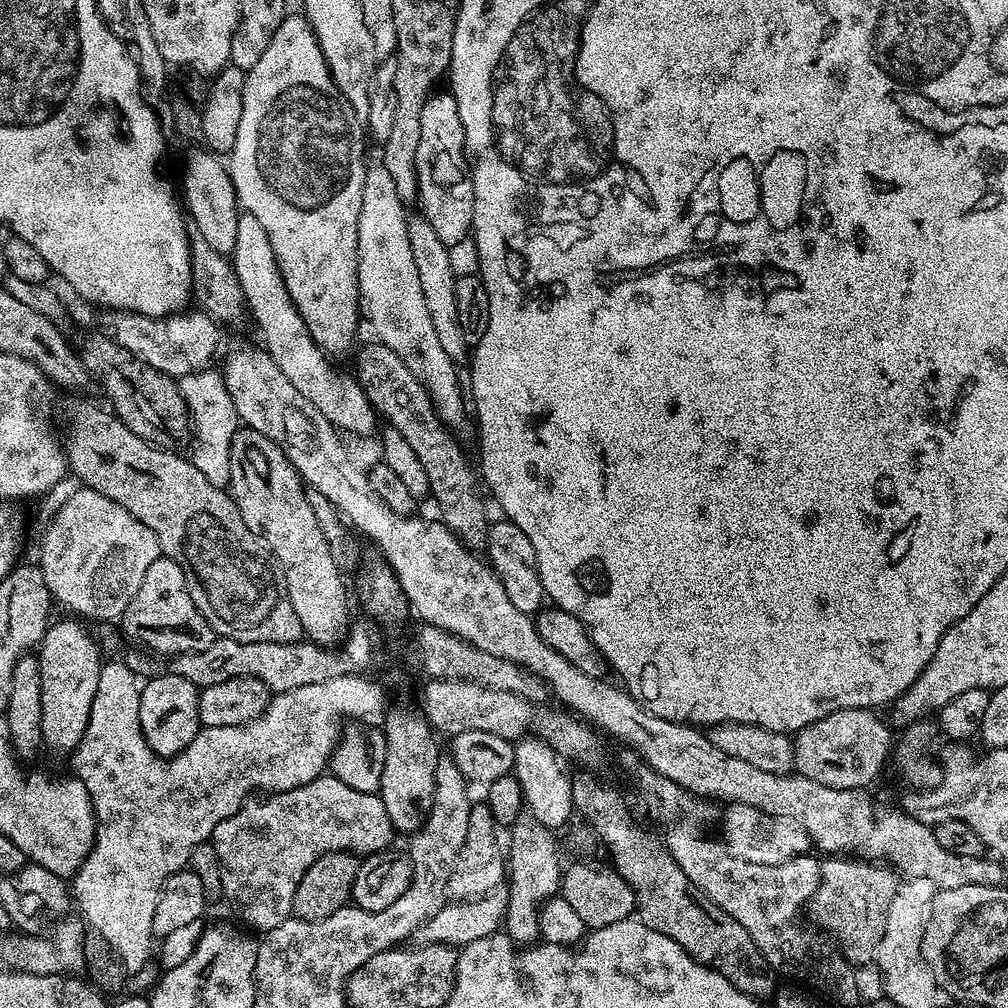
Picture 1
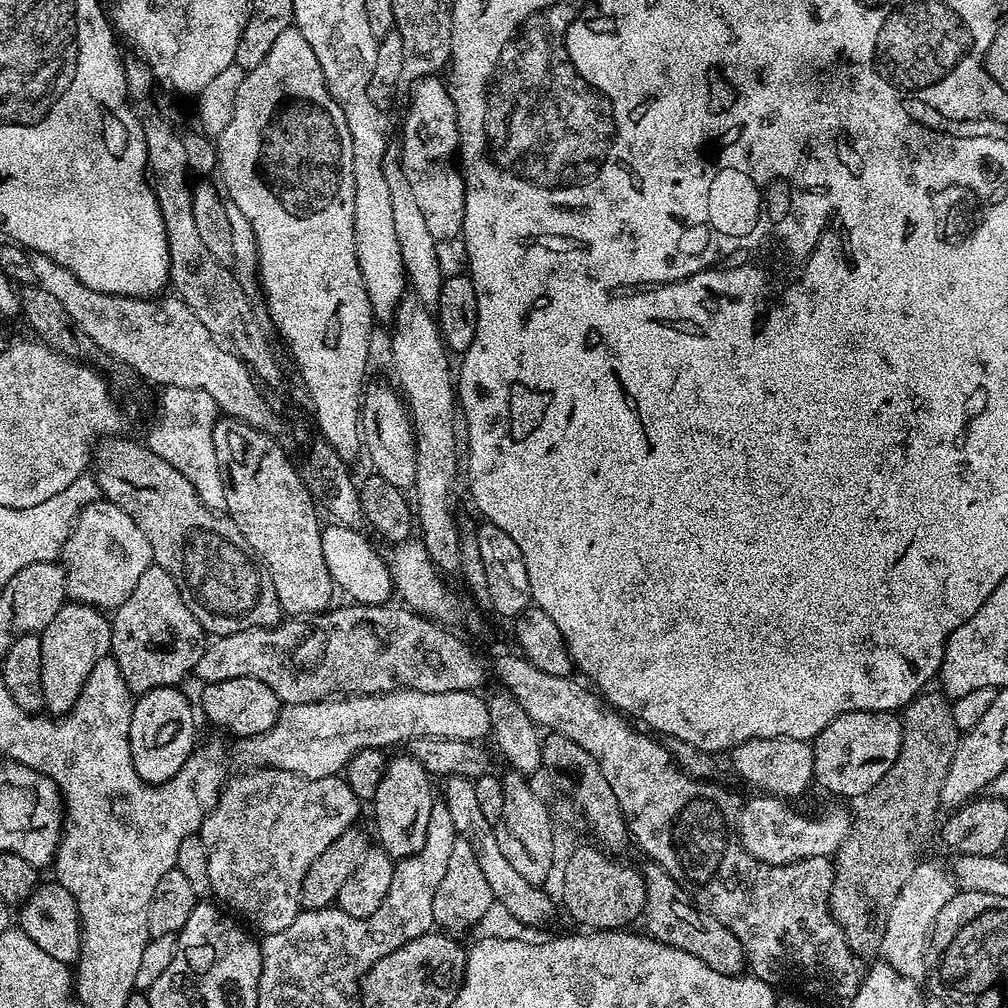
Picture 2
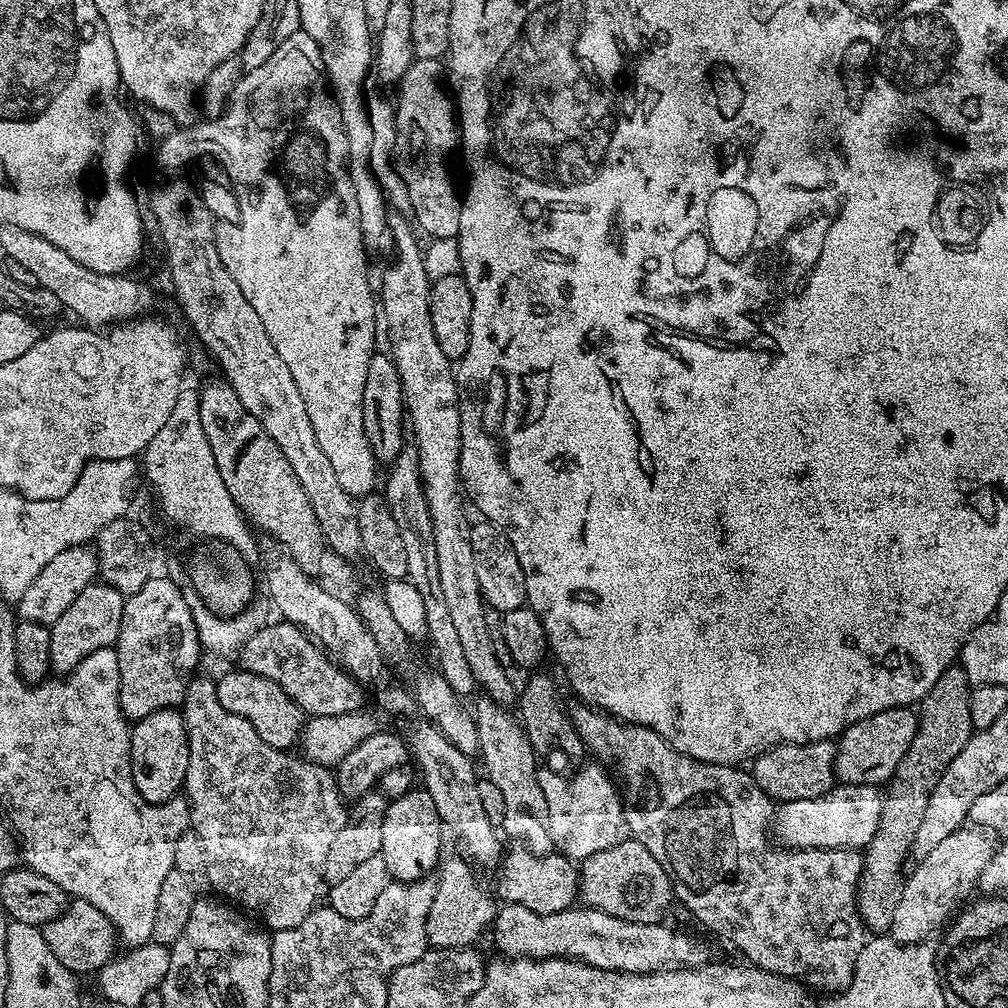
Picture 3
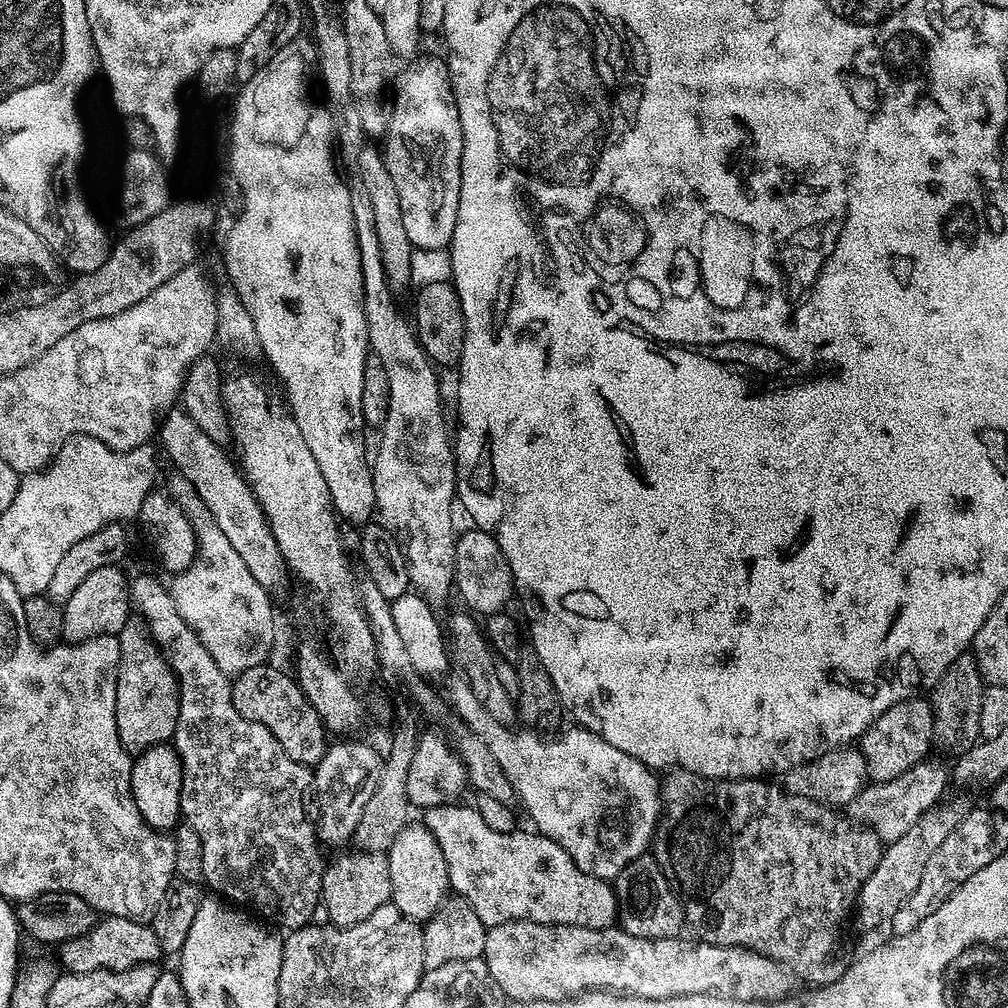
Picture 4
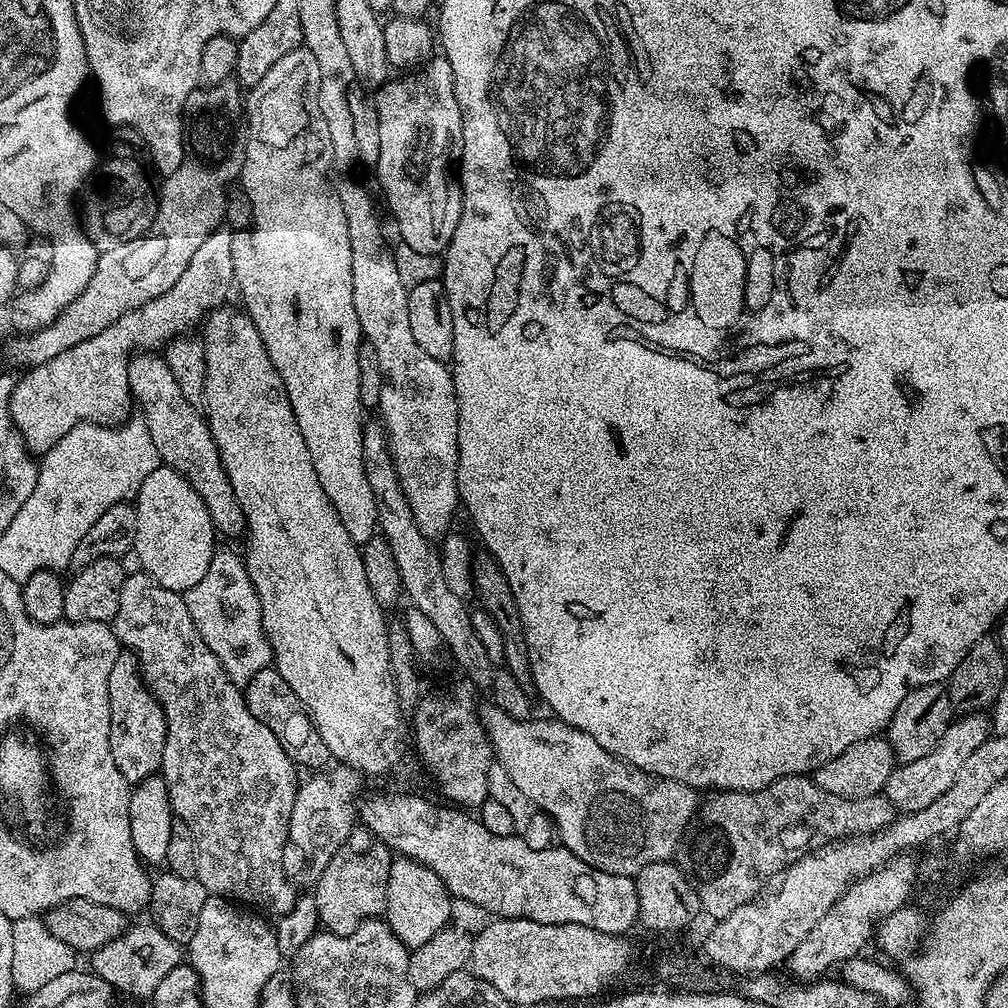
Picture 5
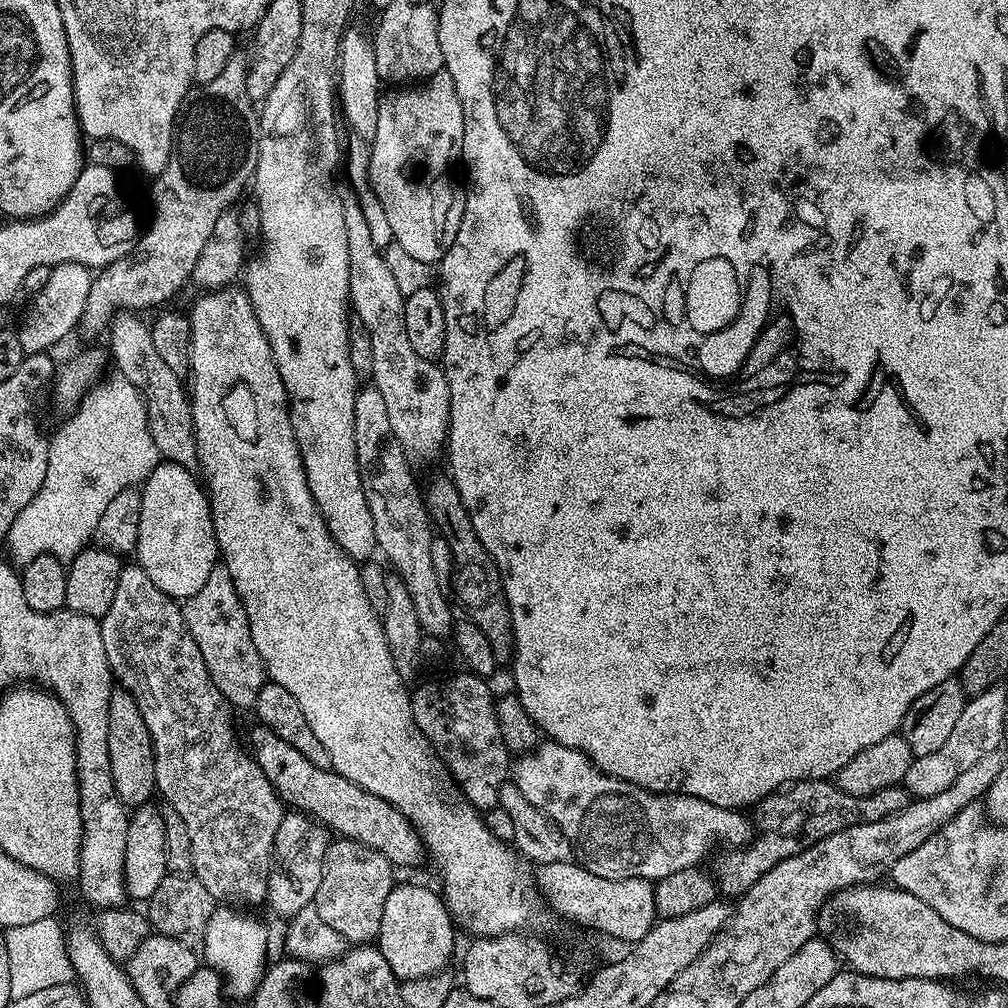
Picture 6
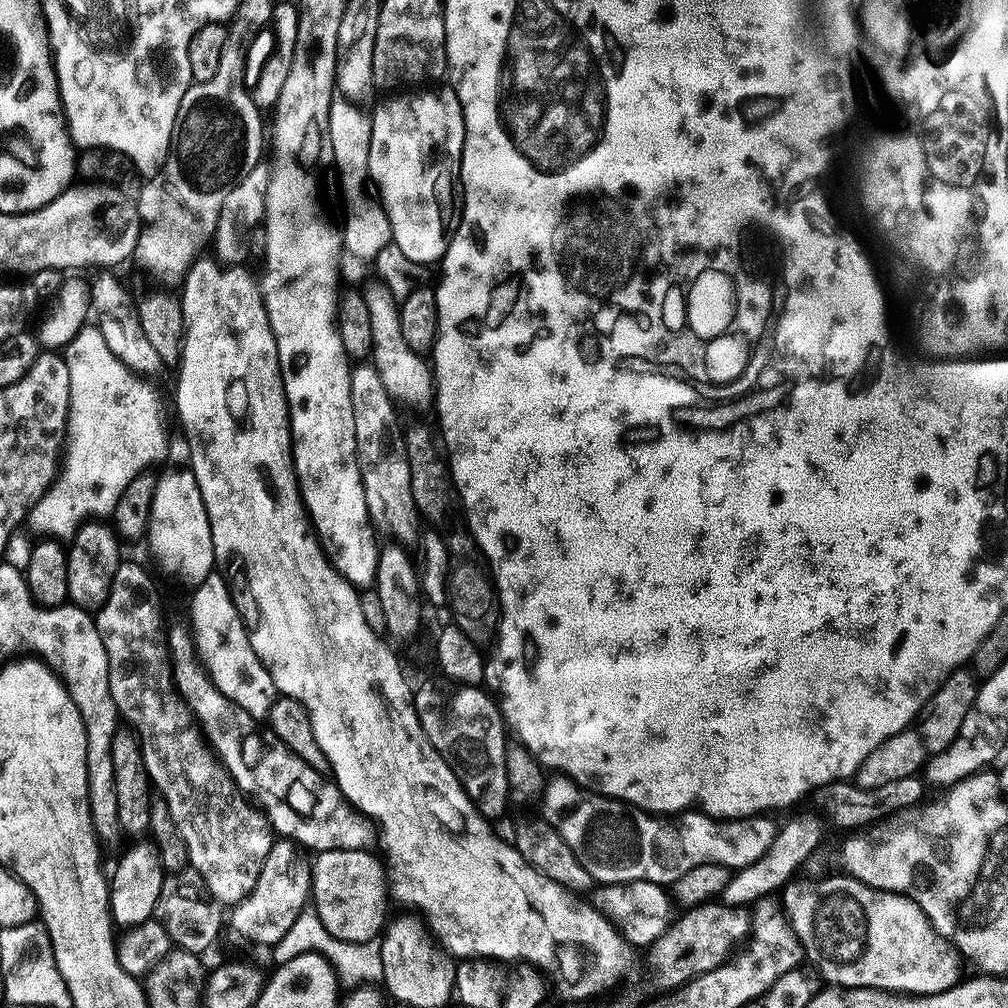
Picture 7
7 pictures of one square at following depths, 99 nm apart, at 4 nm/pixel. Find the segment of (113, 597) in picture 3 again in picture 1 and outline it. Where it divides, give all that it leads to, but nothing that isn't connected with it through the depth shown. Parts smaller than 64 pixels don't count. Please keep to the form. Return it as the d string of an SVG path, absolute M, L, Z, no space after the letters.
M79 619L49 623L38 645L42 674L42 734L47 747L71 753L82 738L90 718L90 706L98 690L98 674L102 667L101 645Z

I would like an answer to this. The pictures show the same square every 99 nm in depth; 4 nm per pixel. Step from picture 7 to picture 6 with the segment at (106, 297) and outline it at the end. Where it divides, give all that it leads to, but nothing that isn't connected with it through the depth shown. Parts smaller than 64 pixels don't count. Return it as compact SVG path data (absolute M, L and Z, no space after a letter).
M121 310L112 318L106 337L112 343L110 356L116 359L115 371L130 381L144 398L150 434L154 438L154 446L161 457L169 464L177 464L189 470L195 469L200 462L194 422L192 421L192 406L185 381L158 355L154 350L152 329L147 323L139 320L132 310Z

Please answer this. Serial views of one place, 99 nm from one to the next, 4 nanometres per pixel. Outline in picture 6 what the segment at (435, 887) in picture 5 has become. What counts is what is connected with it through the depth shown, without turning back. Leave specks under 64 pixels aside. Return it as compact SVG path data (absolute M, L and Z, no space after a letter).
M397 883L390 890L390 898L386 898L386 906L382 910L382 926L378 937L380 952L390 962L390 970L401 982L431 978L445 971L448 959L452 956L452 947L455 946L456 932L454 917L444 902L443 895L432 888L423 888L420 884Z

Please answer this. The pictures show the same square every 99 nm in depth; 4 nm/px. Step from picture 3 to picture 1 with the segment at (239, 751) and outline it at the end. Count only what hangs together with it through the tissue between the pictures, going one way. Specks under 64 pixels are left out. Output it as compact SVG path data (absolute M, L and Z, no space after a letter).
M321 774L308 784L260 798L264 800L256 799L245 800L233 816L218 822L218 826L212 831L210 843L214 846L220 863L220 891L223 899L228 899L236 907L237 914L249 924L249 929L257 928L257 933L260 934L274 930L274 926L290 919L293 915L292 899L298 890L298 882L320 856L331 852L383 852L391 845L388 843L394 837L390 816L386 814L379 795L351 789L331 774Z

